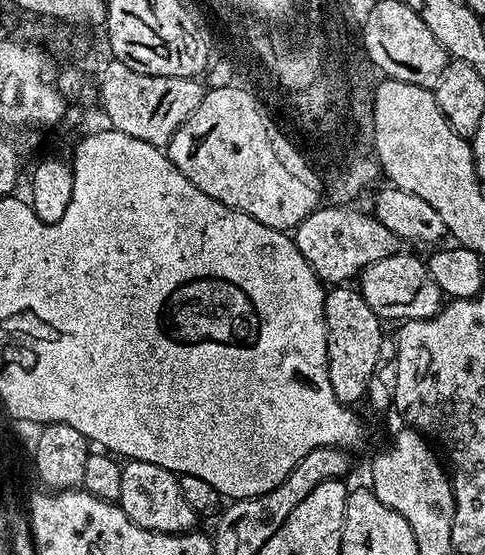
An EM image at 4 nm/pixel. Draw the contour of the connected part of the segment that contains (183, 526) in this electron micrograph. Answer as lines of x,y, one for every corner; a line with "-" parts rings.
138,460
128,461
121,473
123,482
119,489
119,503
131,522
152,532
192,532
198,527
198,514
191,510
187,498
183,498
178,473

